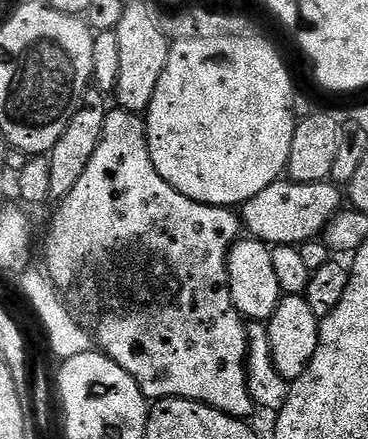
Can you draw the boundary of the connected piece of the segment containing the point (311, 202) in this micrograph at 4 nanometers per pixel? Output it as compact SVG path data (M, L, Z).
M279 179L264 187L260 195L252 195L252 199L248 199L246 204L241 206L240 220L243 230L255 241L262 241L271 247L299 246L322 235L326 225L338 214L343 205L343 190L329 180L300 183Z

